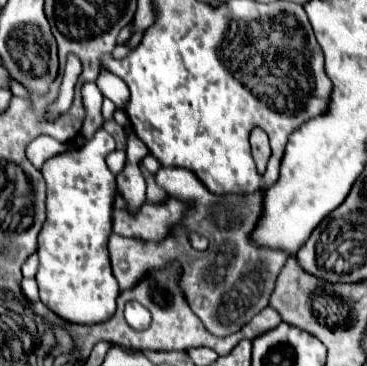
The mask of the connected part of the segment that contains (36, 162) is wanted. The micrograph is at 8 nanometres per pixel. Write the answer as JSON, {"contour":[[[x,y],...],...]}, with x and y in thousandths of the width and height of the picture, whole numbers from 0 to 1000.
{"contour":[[[117,366],[117,372],[95,377],[95,383],[74,399],[74,432],[84,437],[84,448],[90,448],[95,459],[117,459],[117,448],[123,448],[128,432],[139,432],[139,426],[150,426],[150,421],[161,421],[161,415],[177,415],[177,410],[183,410],[177,393],[166,393],[166,388],[155,388],[150,377]]]}

